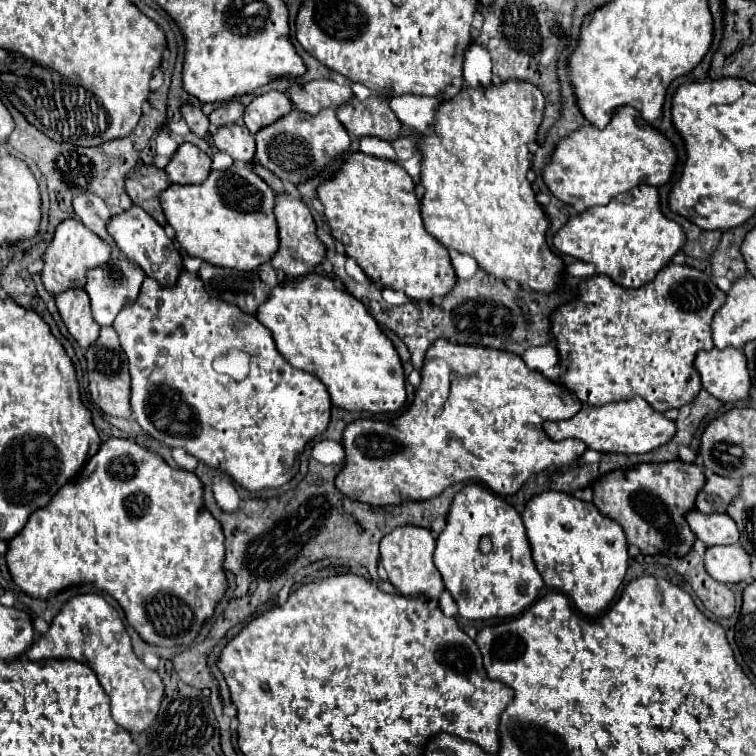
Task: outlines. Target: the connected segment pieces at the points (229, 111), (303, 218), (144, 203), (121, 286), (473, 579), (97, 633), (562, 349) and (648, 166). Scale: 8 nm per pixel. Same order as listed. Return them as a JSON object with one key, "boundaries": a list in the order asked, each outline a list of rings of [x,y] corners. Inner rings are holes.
{"boundaries":[[[[231,101],[227,105],[221,105],[217,107],[209,119],[211,119],[211,125],[213,127],[223,127],[223,125],[233,125],[233,123],[239,123],[243,119],[243,113],[245,113],[245,107],[239,103],[239,101]]],[[[277,195],[277,223],[281,229],[281,247],[277,255],[273,255],[271,267],[281,269],[289,279],[303,277],[307,273],[317,271],[323,259],[327,257],[327,247],[317,237],[317,225],[307,205],[303,201],[293,199],[291,195]]],[[[153,165],[135,169],[135,173],[131,177],[127,177],[127,181],[125,181],[127,193],[133,199],[133,203],[139,205],[141,209],[145,209],[161,225],[167,225],[167,219],[163,215],[159,197],[169,185],[171,183],[167,179],[167,173]]],[[[123,255],[113,257],[105,267],[97,267],[95,271],[91,271],[87,275],[87,285],[85,291],[91,297],[91,311],[93,311],[93,319],[99,325],[113,325],[113,319],[117,317],[117,313],[135,303],[137,293],[141,289],[141,283],[145,281],[145,271],[141,271],[141,267],[133,265],[129,259],[125,259]]],[[[477,483],[465,487],[453,499],[447,527],[437,537],[435,567],[443,575],[447,591],[455,599],[459,615],[465,619],[517,617],[539,599],[545,587],[543,577],[533,563],[521,513]],[[485,535],[493,543],[493,549],[487,555],[479,551],[479,541]]],[[[87,593],[69,599],[61,613],[51,621],[51,627],[37,643],[25,653],[31,661],[43,659],[73,659],[89,665],[111,699],[111,717],[129,733],[147,731],[161,709],[165,685],[161,677],[147,669],[143,661],[133,653],[131,637],[127,635],[123,621],[115,607],[111,607],[101,595]]],[[[669,263],[651,283],[639,289],[621,287],[607,275],[593,275],[583,281],[577,301],[559,307],[551,317],[561,363],[567,365],[561,383],[569,391],[575,391],[583,403],[591,405],[617,403],[635,395],[643,397],[655,411],[679,409],[693,403],[701,391],[701,377],[693,361],[699,351],[711,351],[715,347],[711,323],[715,313],[725,305],[725,293],[711,279],[711,275],[695,267]]],[[[621,107],[613,115],[613,119],[607,127],[599,129],[595,125],[585,125],[585,127],[577,129],[575,133],[571,133],[569,137],[561,139],[551,163],[543,171],[543,179],[545,179],[547,187],[551,189],[551,193],[557,199],[561,199],[563,203],[595,207],[595,205],[609,203],[613,197],[627,193],[637,185],[655,185],[655,187],[665,185],[671,179],[677,161],[679,161],[679,157],[677,157],[673,143],[661,131],[657,131],[647,121],[643,121],[635,107]]]]}

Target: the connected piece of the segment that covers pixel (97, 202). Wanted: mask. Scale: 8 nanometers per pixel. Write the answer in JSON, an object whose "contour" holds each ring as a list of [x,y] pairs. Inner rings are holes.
{"contour":[[[79,195],[77,199],[73,199],[73,211],[81,219],[83,225],[87,225],[93,233],[97,233],[103,241],[107,241],[111,245],[111,249],[117,249],[117,243],[113,241],[113,237],[107,231],[111,213],[103,199],[99,199],[95,195]]]}

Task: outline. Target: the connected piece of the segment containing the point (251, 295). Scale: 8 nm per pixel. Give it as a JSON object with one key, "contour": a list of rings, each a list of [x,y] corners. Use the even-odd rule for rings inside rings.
{"contour":[[[203,263],[199,277],[211,297],[233,303],[251,315],[257,315],[259,305],[263,305],[269,297],[269,289],[261,281],[259,271],[229,271]]]}

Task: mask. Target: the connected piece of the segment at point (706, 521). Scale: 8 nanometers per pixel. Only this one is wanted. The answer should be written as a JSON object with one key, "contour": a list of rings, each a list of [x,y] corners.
{"contour":[[[691,511],[687,515],[687,523],[693,533],[705,545],[731,545],[739,541],[739,529],[727,513],[721,515],[701,515],[701,511]]]}

